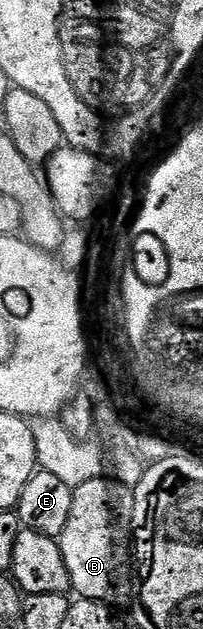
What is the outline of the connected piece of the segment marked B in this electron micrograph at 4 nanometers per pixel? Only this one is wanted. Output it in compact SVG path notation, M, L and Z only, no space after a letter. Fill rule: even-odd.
M98 479L74 488L71 519L67 519L67 527L63 527L59 544L71 575L72 592L77 592L78 598L99 601L110 607L130 600L131 553L125 550L131 545L130 525L131 493L128 488L110 479Z

